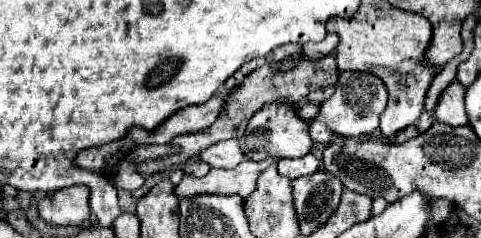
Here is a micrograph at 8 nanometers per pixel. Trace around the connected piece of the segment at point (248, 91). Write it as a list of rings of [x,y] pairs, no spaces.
[[[328,55],[326,59],[320,59],[318,63],[310,63],[310,59],[302,59],[302,63],[298,63],[298,67],[294,67],[294,71],[286,71],[286,75],[282,75],[280,71],[274,71],[274,65],[270,67],[260,67],[258,71],[250,73],[244,77],[244,83],[232,93],[230,103],[226,103],[224,113],[216,119],[214,127],[208,127],[206,131],[194,133],[194,135],[182,135],[178,139],[174,139],[174,145],[180,145],[182,151],[178,155],[170,155],[164,159],[156,159],[156,171],[162,171],[170,165],[178,165],[188,161],[190,157],[198,155],[202,149],[224,141],[224,139],[240,139],[246,131],[246,125],[250,121],[250,117],[260,111],[264,105],[268,103],[290,103],[290,105],[298,105],[306,99],[306,95],[318,87],[326,87],[326,85],[334,85],[338,79],[338,67],[336,67],[336,59],[332,55]]]

